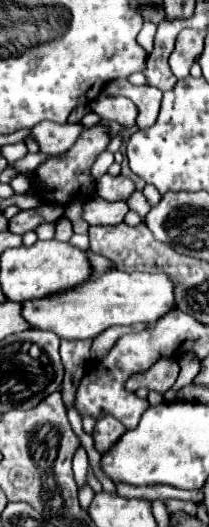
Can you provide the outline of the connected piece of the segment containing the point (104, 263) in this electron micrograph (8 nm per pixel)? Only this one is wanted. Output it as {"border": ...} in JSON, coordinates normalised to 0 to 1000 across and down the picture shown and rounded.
{"border":[[[431,472],[411,474],[416,484],[426,486],[426,495],[445,505],[455,524],[474,524],[512,514],[526,514],[541,509],[541,497],[512,490],[450,482]]]}

